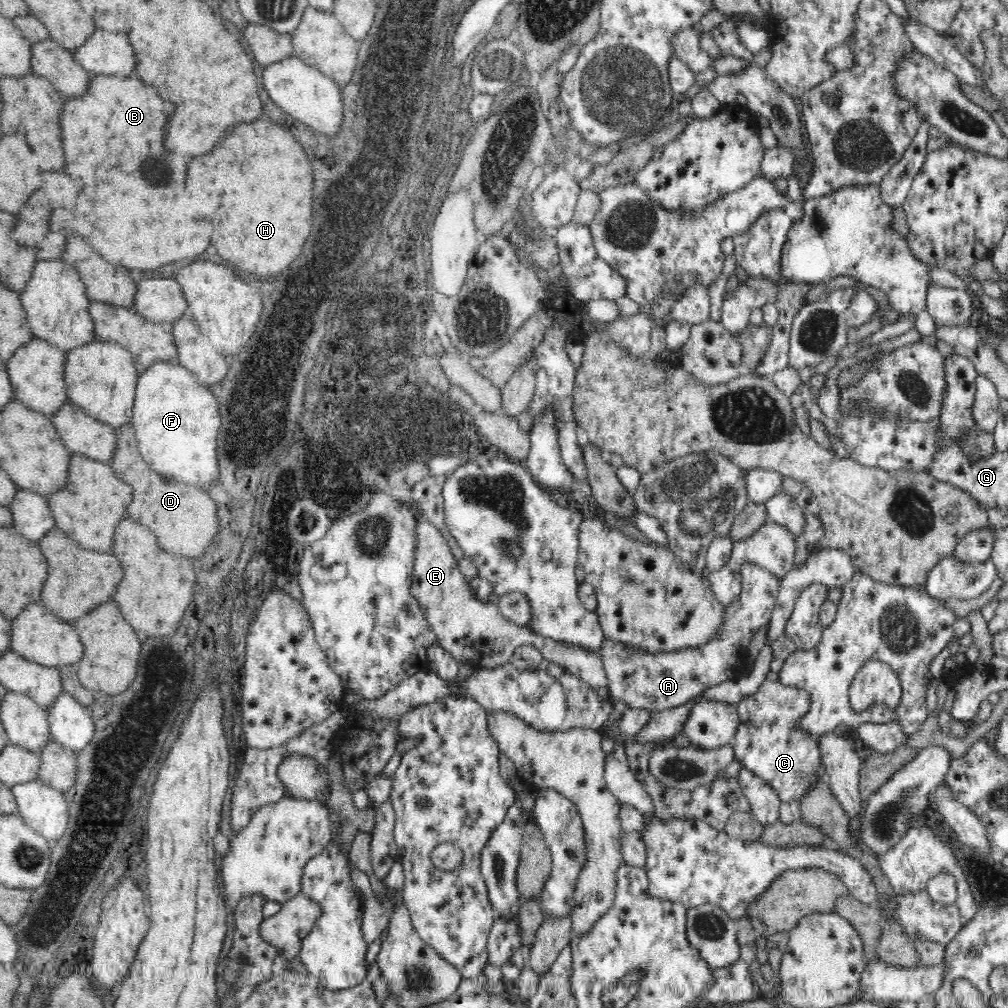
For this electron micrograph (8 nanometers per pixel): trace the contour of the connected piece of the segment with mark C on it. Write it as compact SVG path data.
M773 658L756 694L742 698L737 705L739 726L730 743L742 768L774 785L782 802L792 802L800 801L826 774L821 766L820 750L817 750L819 736L811 735L799 726L799 720L811 706L810 696L804 690L782 684L779 681L782 668L783 661Z

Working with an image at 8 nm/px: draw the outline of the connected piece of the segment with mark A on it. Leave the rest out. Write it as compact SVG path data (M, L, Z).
M755 562L745 563L740 571L741 593L739 599L726 605L724 632L704 646L660 654L645 654L603 640L601 656L607 686L611 698L624 700L632 708L662 711L687 704L707 688L726 681L736 681L748 663L748 646L754 632L768 624L779 591L776 575L766 571Z

